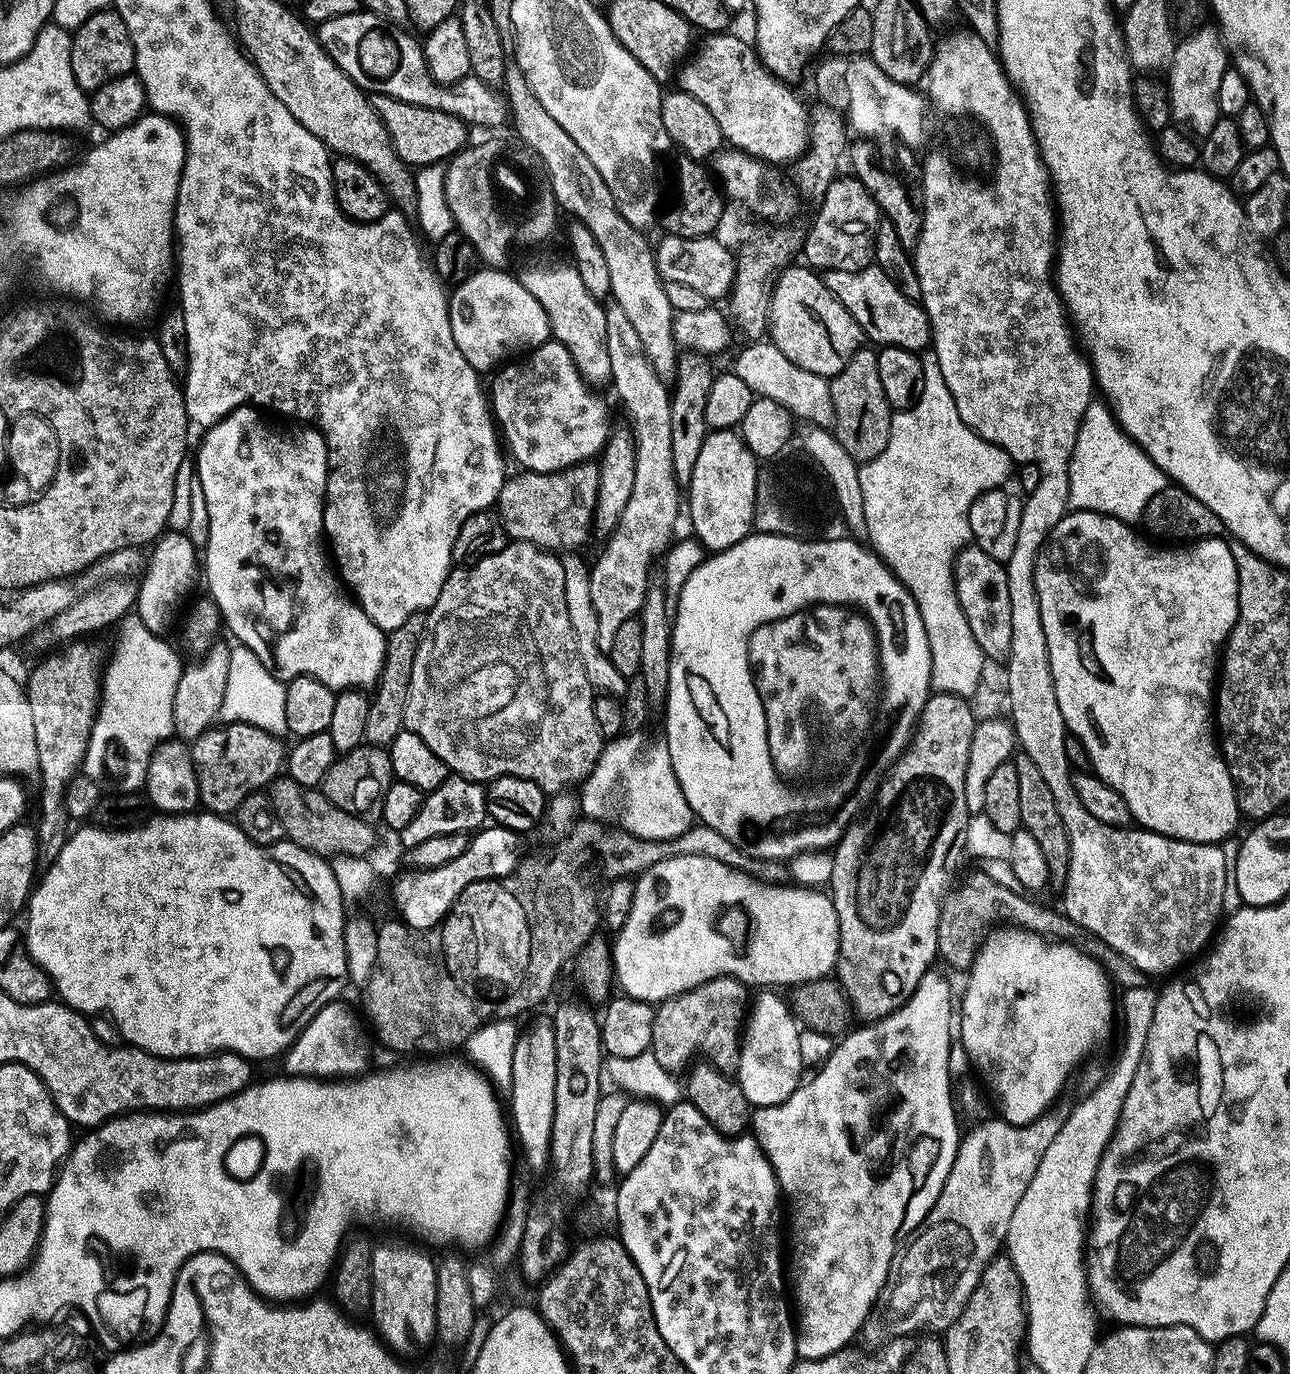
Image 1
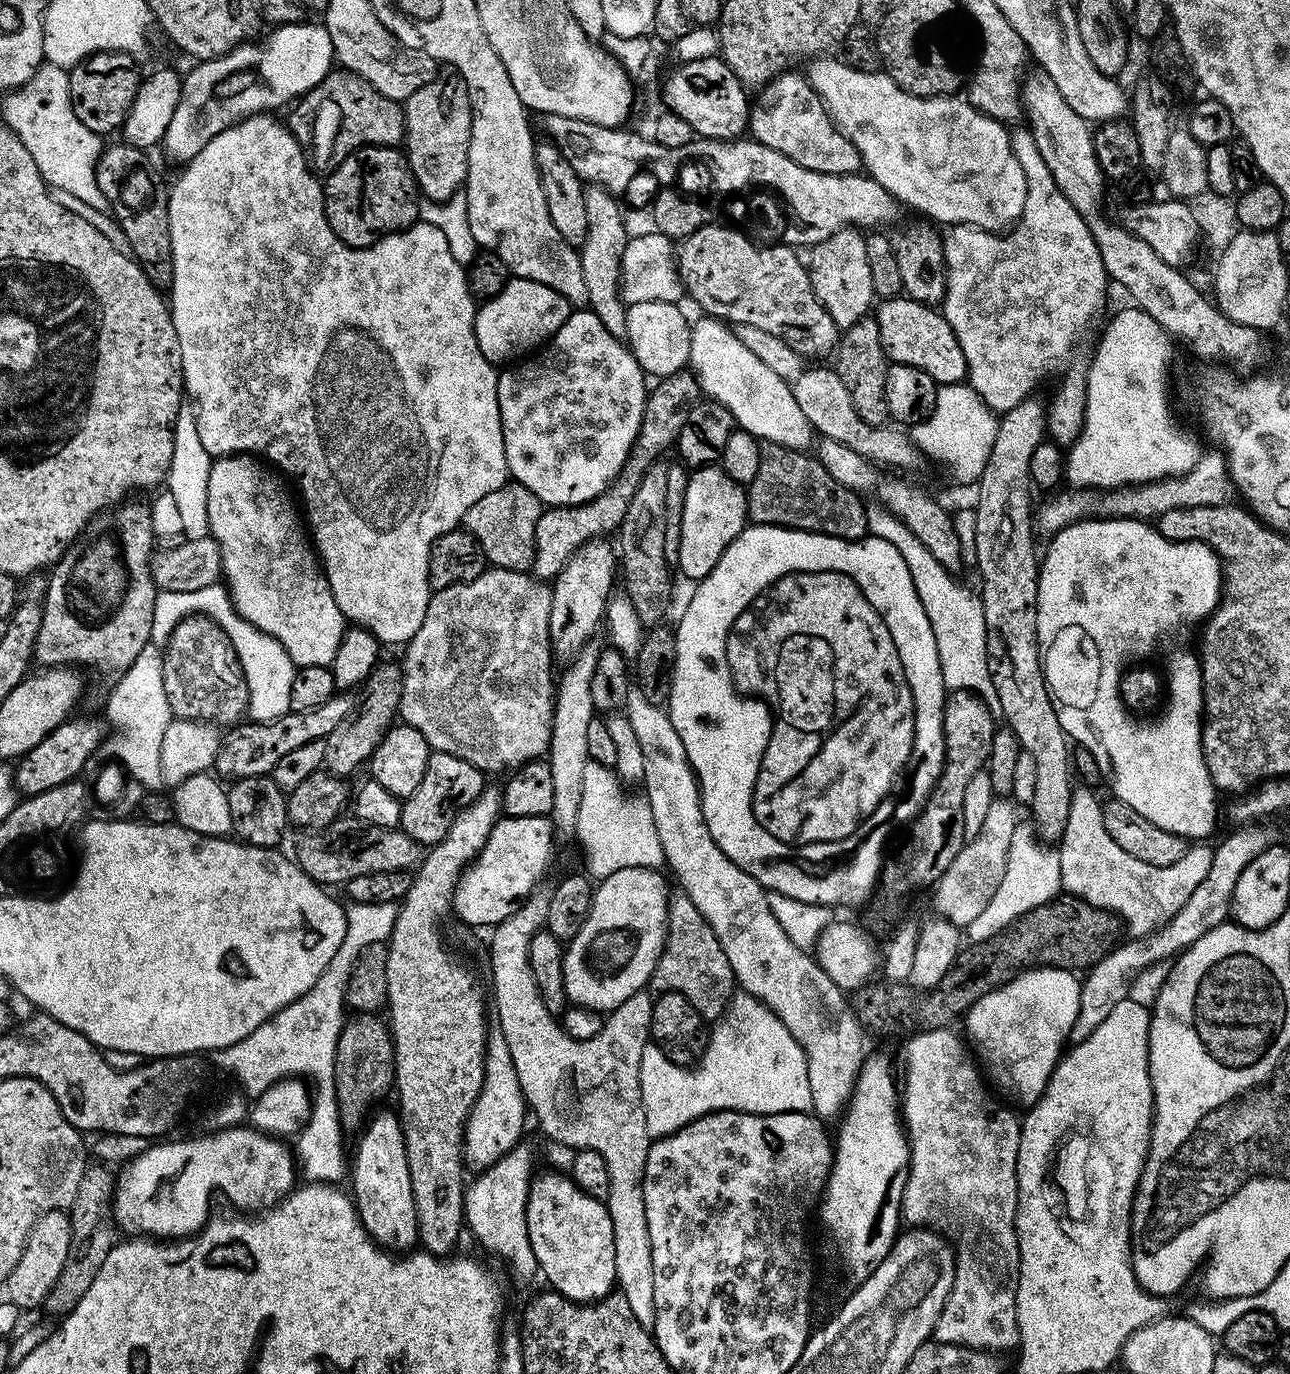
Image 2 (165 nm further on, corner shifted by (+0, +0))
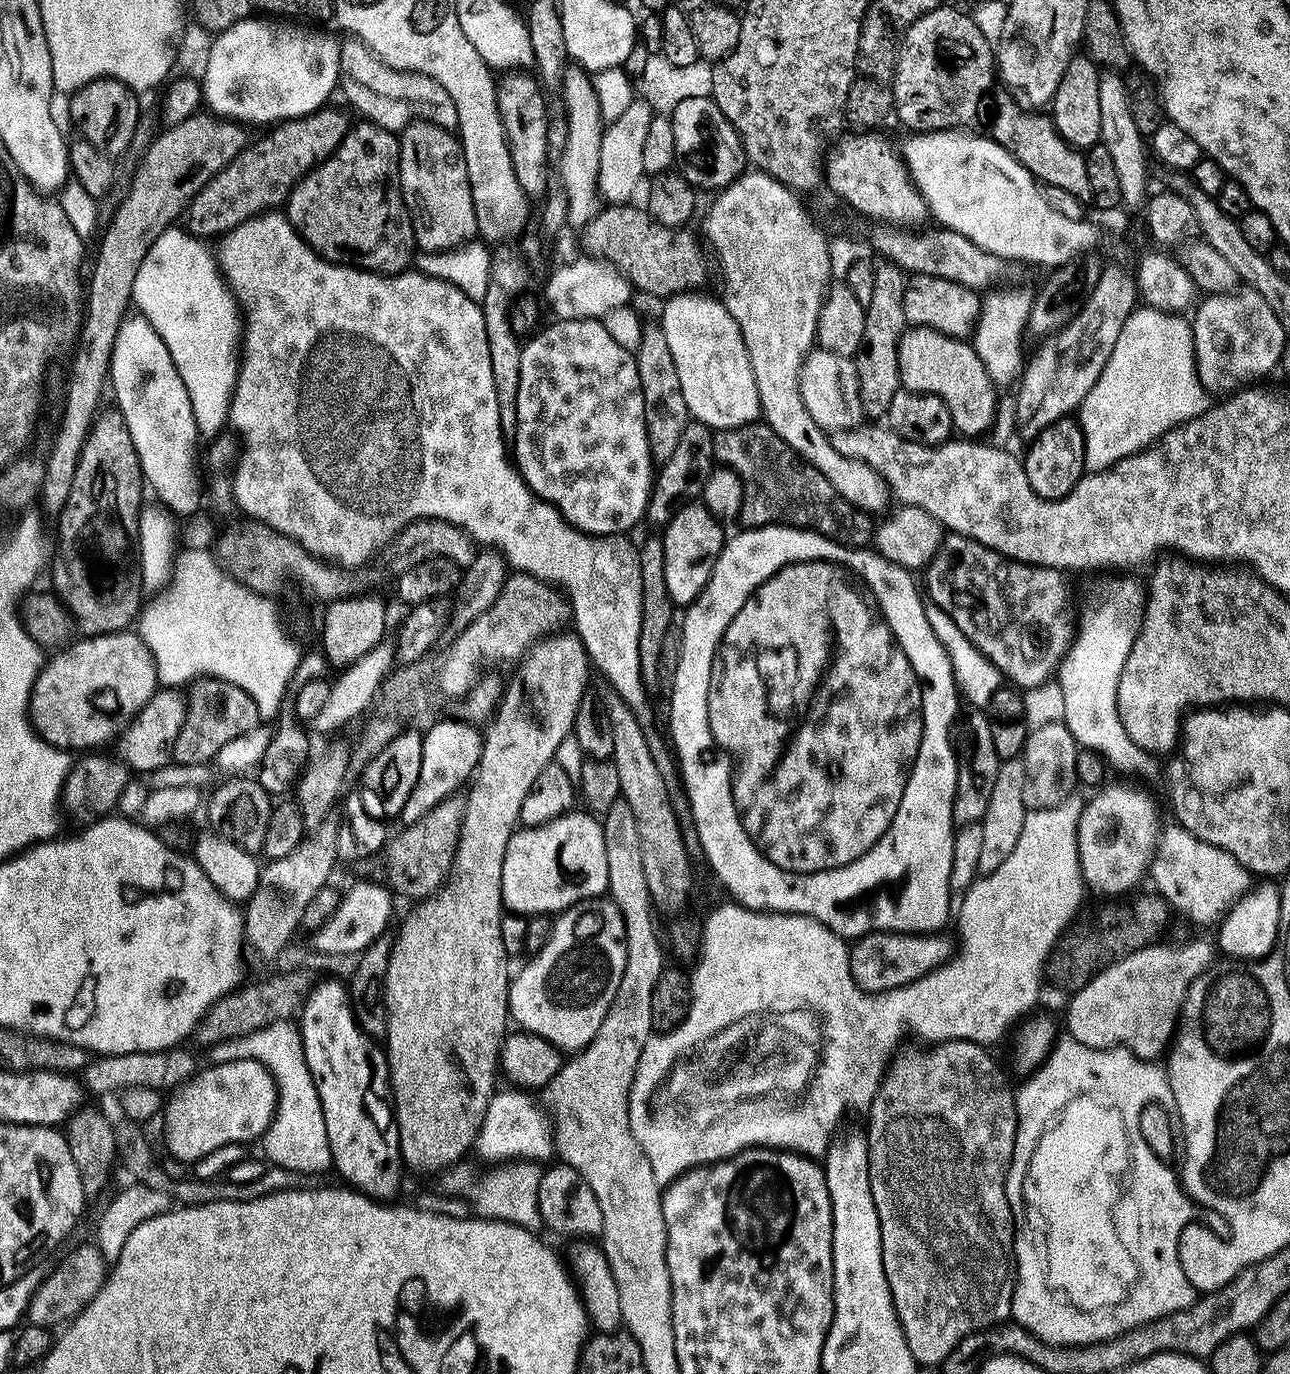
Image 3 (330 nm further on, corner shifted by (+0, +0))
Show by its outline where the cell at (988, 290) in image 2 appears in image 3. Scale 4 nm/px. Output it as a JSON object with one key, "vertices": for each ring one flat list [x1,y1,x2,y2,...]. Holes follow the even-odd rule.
{"vertices":[[1000,286,989,291,981,299,980,315,976,317,976,327,972,330,970,343,978,358,982,358,986,374,990,376,992,383,997,386,1003,384,1012,386,1019,381,1026,363,1024,336,1026,337,1034,296,1031,291,1028,293,1024,288,1004,287]]}

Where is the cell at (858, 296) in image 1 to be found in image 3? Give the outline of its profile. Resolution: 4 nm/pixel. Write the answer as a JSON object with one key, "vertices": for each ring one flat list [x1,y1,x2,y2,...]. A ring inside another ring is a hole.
{"vertices":[[923,326,905,327,898,342,898,370,903,387,911,392,934,394,946,402,952,427,961,437,980,438,991,429,996,420,998,388,967,339,947,336]]}

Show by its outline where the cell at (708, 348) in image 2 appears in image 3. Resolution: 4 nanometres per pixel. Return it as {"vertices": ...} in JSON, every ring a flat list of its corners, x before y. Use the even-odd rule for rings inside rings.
{"vertices":[[689,290,665,299,660,325,673,355,689,415,715,431,755,423,762,414,745,340,721,299]]}

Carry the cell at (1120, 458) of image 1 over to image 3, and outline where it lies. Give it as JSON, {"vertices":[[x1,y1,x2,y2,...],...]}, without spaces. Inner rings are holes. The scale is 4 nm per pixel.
{"vertices":[[1137,306,1126,318,1119,331,1114,352,1106,362,1101,377,1086,394,1078,409,1080,429,1084,435,1086,454,1084,467,1088,472,1104,472,1114,467,1119,460,1142,452,1156,443,1179,424,1201,416,1210,406,1210,394,1200,384,1196,373,1196,351,1192,341,1192,325,1183,315,1162,312,1157,308]]}

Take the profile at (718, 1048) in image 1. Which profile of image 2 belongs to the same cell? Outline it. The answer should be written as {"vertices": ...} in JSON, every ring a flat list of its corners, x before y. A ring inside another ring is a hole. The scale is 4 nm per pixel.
{"vertices":[[673,895,668,902,668,933,664,939,664,953,654,966,651,991,656,994,681,992,703,1020,716,1022,712,1020,725,1015,736,987,736,975,732,972,730,958,726,958,706,918,698,914,698,906,694,906,688,896]]}

